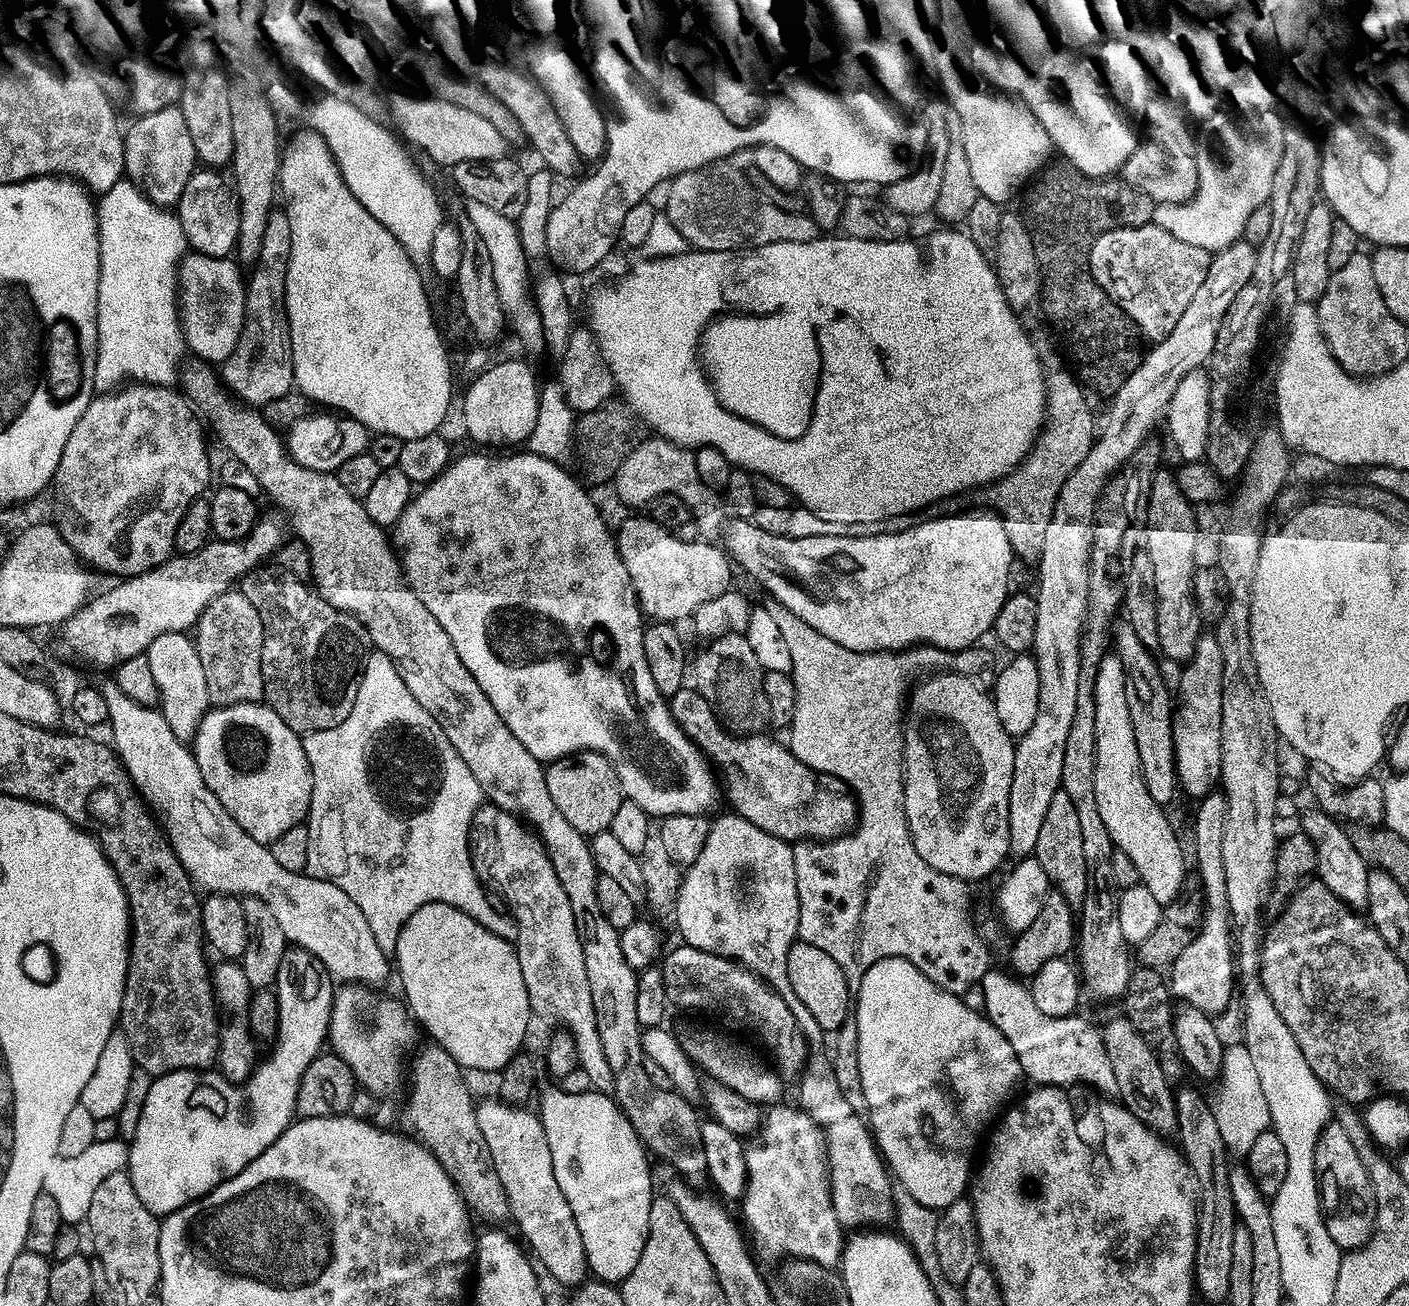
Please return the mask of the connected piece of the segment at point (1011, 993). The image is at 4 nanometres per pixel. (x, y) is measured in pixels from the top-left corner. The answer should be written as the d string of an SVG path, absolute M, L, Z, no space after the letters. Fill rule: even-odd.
M989 968L978 987L983 992L982 1010L991 1024L1011 1043L1021 1073L1038 1086L1064 1088L1068 1084L1084 1082L1098 1088L1101 1095L1117 1097L1118 1082L1099 1027L1081 1014L1062 1018L1043 1014L1034 1003L1031 989L1019 979L1008 976L996 968Z

